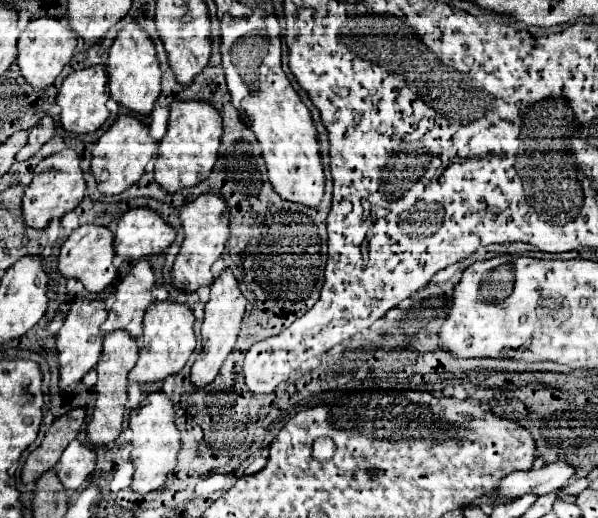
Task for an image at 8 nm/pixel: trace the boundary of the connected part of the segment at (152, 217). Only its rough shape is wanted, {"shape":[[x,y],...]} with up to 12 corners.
{"shape":[[150,207],[126,211],[114,233],[116,255],[164,253],[176,229]]}

